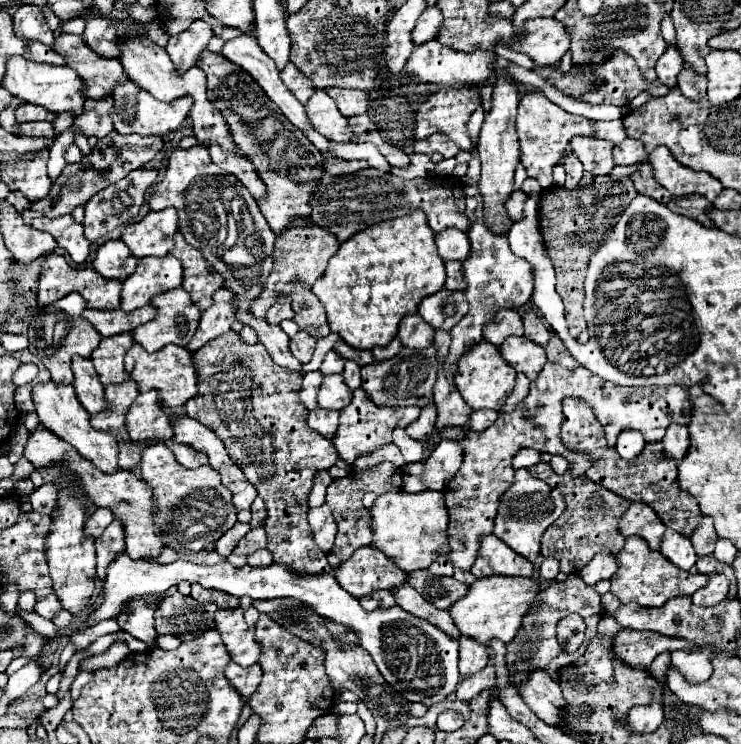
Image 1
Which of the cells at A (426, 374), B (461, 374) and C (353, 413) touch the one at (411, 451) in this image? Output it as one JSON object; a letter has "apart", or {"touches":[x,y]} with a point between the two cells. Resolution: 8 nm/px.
{"A":"apart","B":"apart","C":{"touches":[394,430]}}

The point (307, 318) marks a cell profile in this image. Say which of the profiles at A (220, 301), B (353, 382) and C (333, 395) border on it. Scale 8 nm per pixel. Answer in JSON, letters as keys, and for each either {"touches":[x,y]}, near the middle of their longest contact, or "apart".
{"A":"apart","B":"apart","C":"apart"}

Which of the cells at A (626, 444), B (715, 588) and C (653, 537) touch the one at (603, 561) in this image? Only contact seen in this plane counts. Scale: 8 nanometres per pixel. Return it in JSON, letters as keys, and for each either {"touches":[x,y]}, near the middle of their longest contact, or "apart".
{"A":"apart","B":"apart","C":"apart"}

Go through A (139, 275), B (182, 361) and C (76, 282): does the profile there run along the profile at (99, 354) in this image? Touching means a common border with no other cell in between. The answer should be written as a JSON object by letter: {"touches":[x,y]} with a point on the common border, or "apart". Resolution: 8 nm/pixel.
{"A":"apart","B":{"touches":[124,362]},"C":"apart"}

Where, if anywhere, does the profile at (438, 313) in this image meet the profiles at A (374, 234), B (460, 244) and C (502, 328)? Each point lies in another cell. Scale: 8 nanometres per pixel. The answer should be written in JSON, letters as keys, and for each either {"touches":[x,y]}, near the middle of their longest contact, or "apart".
{"A":{"touches":[425,297]},"B":"apart","C":"apart"}

